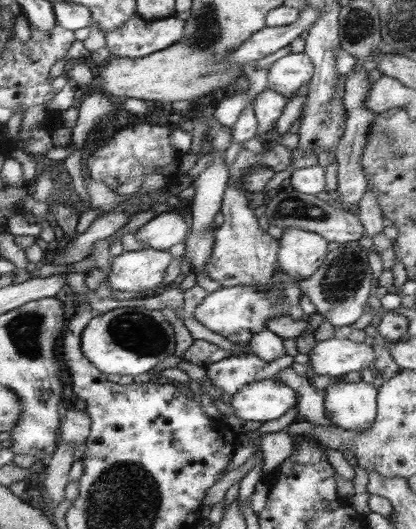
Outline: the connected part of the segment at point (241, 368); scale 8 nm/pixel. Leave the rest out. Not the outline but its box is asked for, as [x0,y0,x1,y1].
[206,351,294,395]

